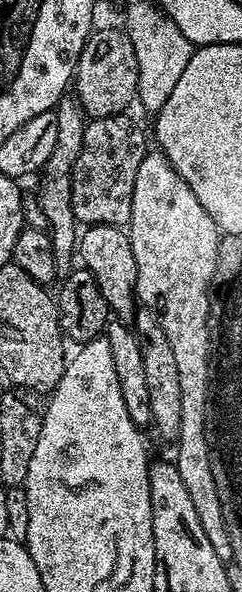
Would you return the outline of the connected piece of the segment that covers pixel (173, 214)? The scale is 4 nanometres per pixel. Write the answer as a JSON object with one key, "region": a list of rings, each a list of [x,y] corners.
{"region":[[[160,151],[146,152],[139,163],[139,171],[135,171],[135,187],[131,195],[131,219],[127,226],[131,251],[135,255],[137,268],[137,299],[144,308],[157,316],[163,327],[163,335],[167,335],[167,343],[171,343],[171,351],[175,354],[175,364],[179,370],[179,396],[183,397],[183,389],[187,389],[187,367],[191,371],[203,369],[205,361],[205,296],[206,281],[213,278],[216,265],[216,249],[219,240],[217,225],[203,211],[203,203],[195,199],[195,191],[187,187],[187,183],[171,167],[165,154]]]}

